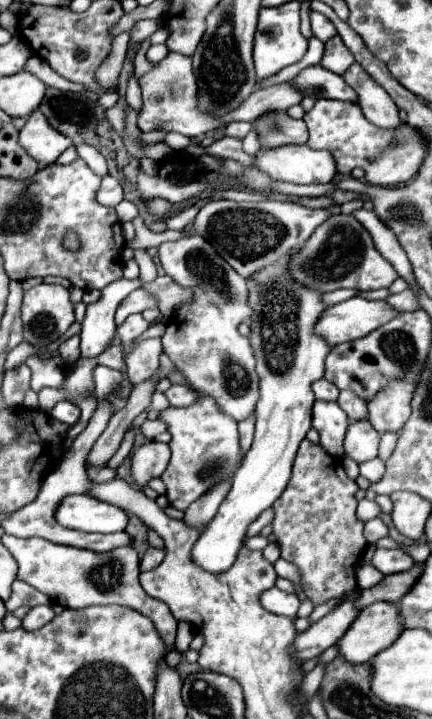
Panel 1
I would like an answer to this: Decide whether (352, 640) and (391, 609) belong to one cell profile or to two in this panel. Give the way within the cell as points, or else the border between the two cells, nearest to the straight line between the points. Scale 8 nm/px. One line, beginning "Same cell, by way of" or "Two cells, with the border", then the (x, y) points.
Same cell, by way of (389, 624)

